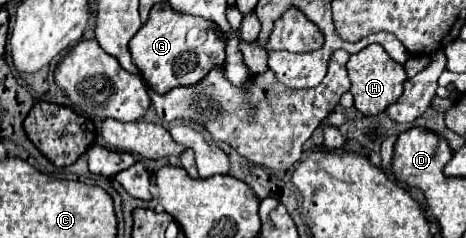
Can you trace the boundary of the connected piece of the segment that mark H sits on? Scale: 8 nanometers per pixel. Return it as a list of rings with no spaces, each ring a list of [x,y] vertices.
[[[368,45],[366,49],[358,51],[348,61],[348,77],[352,81],[350,93],[354,95],[354,107],[364,115],[378,115],[382,113],[392,101],[396,101],[402,95],[402,85],[406,79],[404,67],[398,65],[388,57],[388,53],[382,49],[382,45]]]

